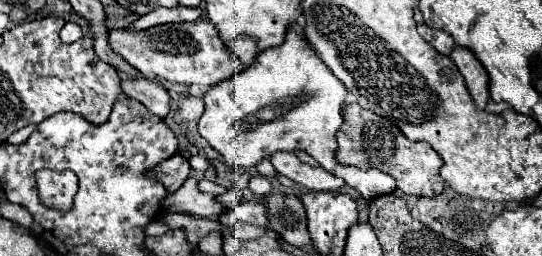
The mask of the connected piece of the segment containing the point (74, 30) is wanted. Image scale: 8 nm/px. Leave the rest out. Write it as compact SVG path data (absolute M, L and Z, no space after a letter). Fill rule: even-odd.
M66 22L66 24L62 26L62 30L60 30L60 40L66 42L66 44L72 44L72 42L76 42L78 38L82 38L80 26L74 24L74 22Z

